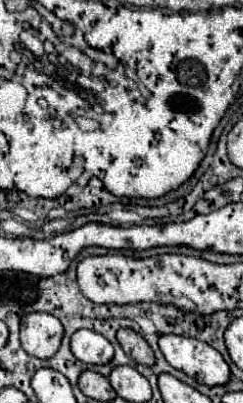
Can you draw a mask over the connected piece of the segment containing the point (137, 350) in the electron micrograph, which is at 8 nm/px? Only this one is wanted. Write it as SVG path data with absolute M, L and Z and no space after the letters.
M119 329L119 331L117 331L117 341L119 341L119 345L123 347L123 351L125 351L131 359L135 359L137 363L141 363L141 365L153 365L153 363L155 363L155 355L153 355L151 347L149 347L147 341L145 341L139 333L135 333L133 329Z

